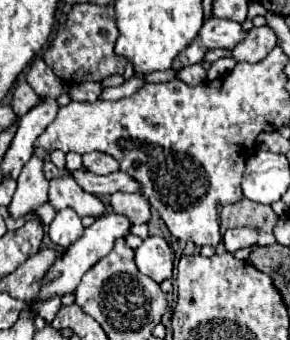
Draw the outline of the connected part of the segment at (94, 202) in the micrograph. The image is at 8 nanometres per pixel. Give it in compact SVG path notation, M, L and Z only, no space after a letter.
M60 177L50 181L50 205L60 211L64 207L72 207L80 217L84 215L102 215L104 203L96 197L86 193L72 177Z

